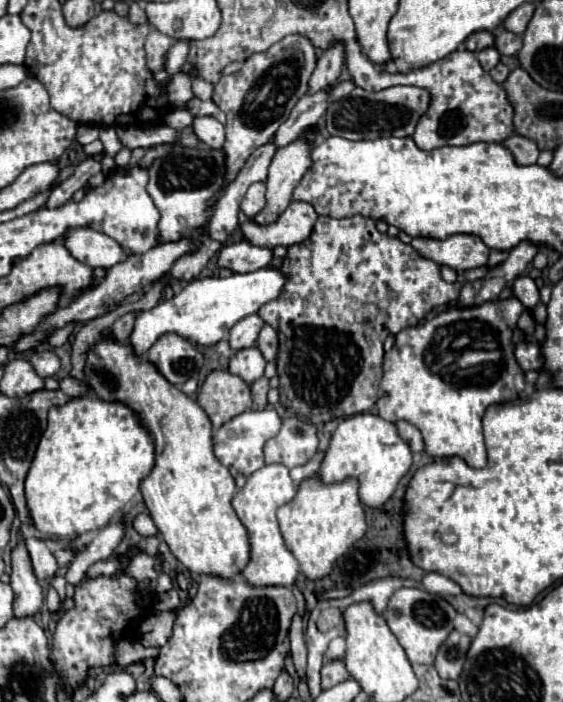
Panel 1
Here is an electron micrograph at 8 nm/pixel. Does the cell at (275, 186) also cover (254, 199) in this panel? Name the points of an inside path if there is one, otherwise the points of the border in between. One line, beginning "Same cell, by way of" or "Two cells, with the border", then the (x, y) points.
Two cells, with the border (254, 220), (254, 217), (256, 217), (256, 215), (258, 215), (258, 213), (262, 211), (266, 204), (265, 182)

